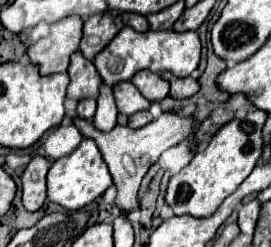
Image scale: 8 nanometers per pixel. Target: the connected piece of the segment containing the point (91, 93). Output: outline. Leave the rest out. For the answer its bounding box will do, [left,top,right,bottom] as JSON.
[67,50,103,102]

